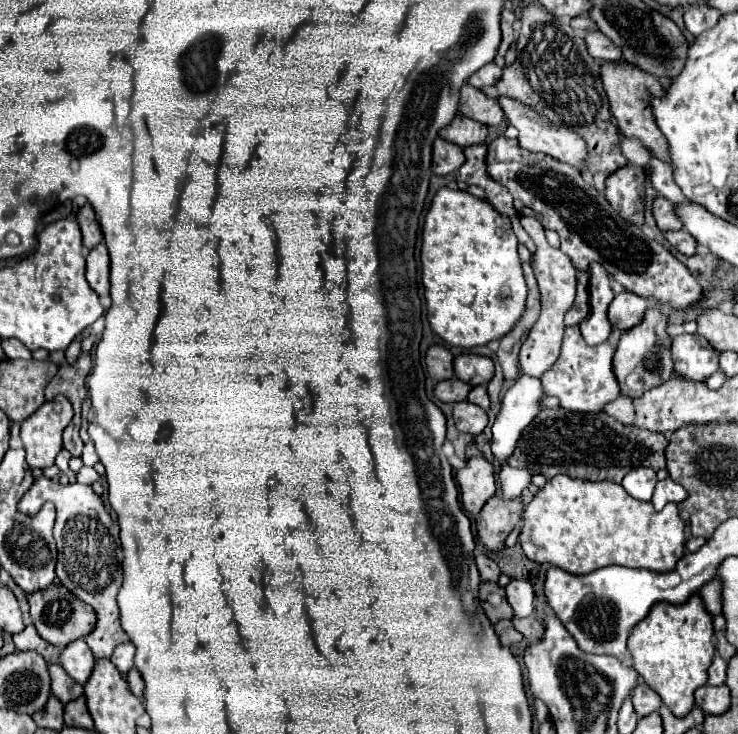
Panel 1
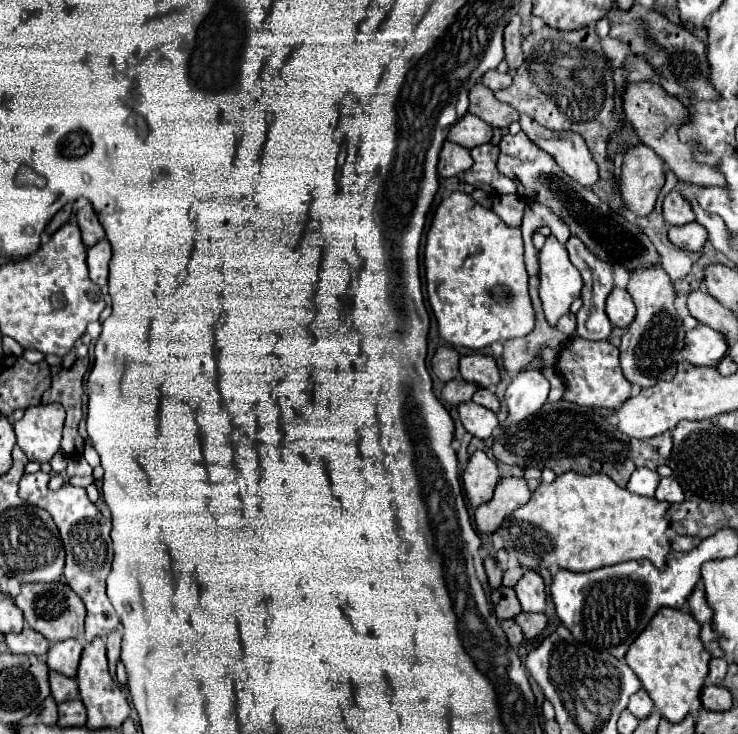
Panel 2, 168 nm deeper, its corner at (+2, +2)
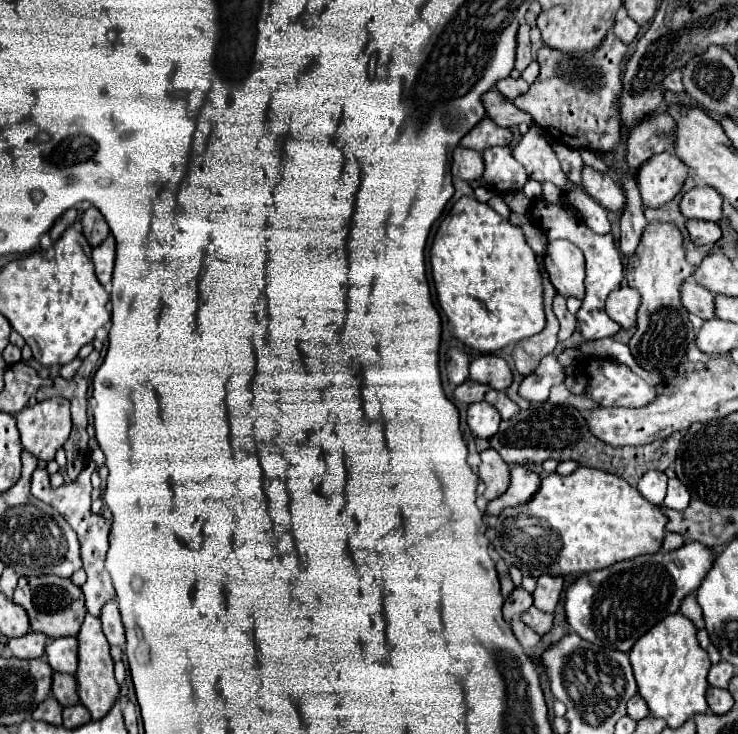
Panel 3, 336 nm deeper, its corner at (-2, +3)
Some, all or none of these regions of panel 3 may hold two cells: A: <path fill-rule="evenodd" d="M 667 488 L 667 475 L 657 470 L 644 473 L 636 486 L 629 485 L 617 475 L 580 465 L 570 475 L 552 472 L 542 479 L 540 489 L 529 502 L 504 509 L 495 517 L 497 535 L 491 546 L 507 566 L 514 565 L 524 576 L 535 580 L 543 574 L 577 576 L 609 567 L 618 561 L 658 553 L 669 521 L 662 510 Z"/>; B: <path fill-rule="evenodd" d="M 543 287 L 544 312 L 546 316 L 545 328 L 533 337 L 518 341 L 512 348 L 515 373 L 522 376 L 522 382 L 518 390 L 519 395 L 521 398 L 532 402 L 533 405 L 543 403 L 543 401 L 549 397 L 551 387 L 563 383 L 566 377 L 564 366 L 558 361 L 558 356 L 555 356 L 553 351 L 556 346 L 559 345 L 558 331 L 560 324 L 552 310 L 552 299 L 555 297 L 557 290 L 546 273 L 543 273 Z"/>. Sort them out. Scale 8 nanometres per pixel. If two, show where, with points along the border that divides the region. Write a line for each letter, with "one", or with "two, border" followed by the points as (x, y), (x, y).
A: two, border (636, 486), (636, 489), (645, 498), (662, 507)
B: two, border (553, 353), (547, 354), (527, 376), (522, 378)

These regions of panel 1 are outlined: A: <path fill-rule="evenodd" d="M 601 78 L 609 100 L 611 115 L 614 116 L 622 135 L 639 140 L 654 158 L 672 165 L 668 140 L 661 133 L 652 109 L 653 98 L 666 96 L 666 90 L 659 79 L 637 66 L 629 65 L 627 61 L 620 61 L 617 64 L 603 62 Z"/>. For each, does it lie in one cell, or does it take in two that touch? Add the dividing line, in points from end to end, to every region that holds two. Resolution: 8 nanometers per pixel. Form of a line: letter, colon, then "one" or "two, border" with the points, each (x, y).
A: one

